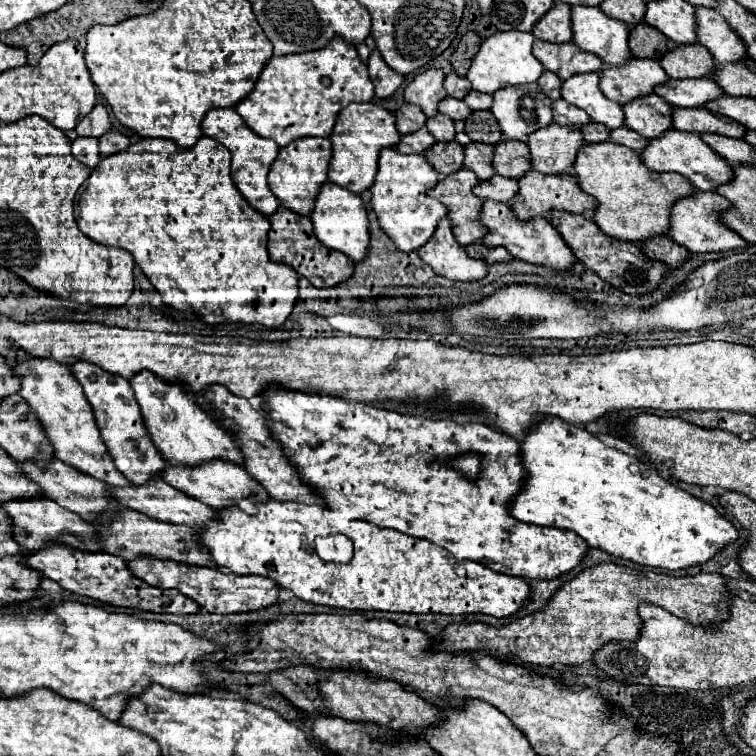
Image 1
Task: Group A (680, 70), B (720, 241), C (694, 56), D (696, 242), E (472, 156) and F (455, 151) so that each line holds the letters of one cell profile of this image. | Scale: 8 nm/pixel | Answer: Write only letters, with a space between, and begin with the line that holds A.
A C
B D
E
F

